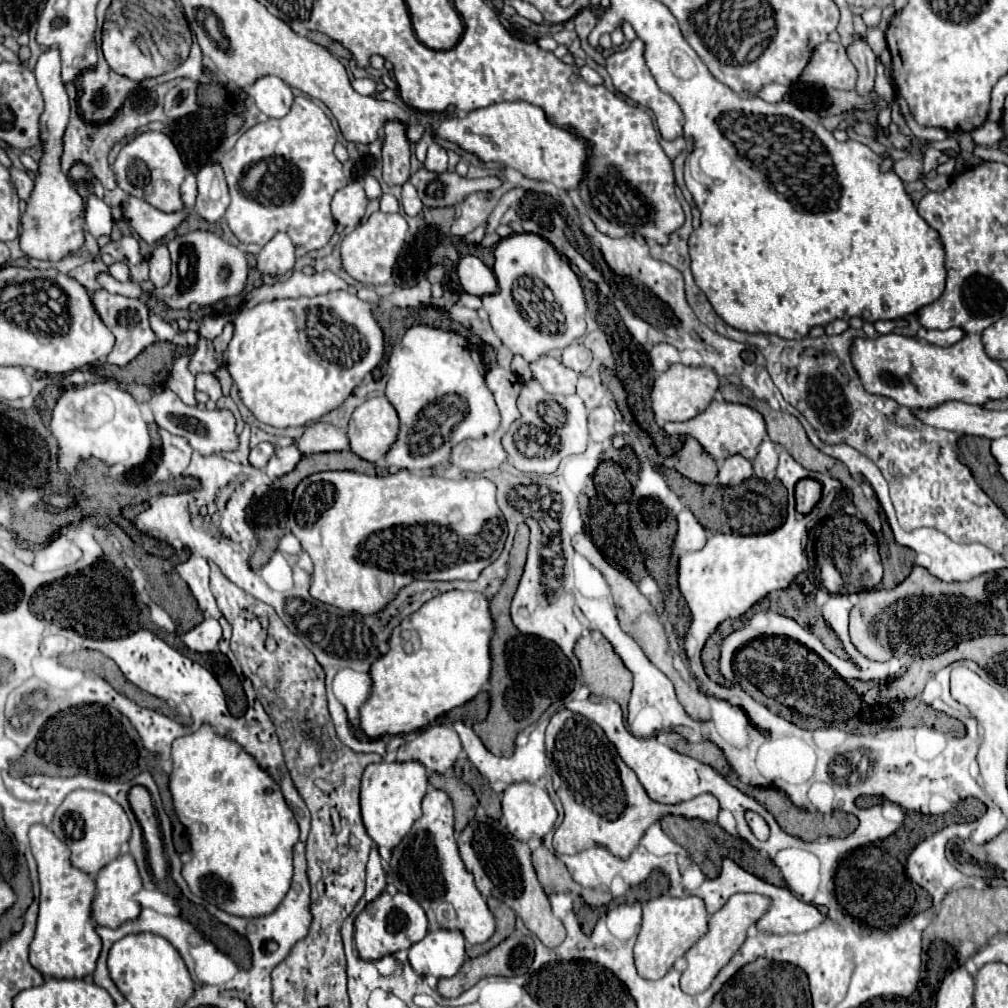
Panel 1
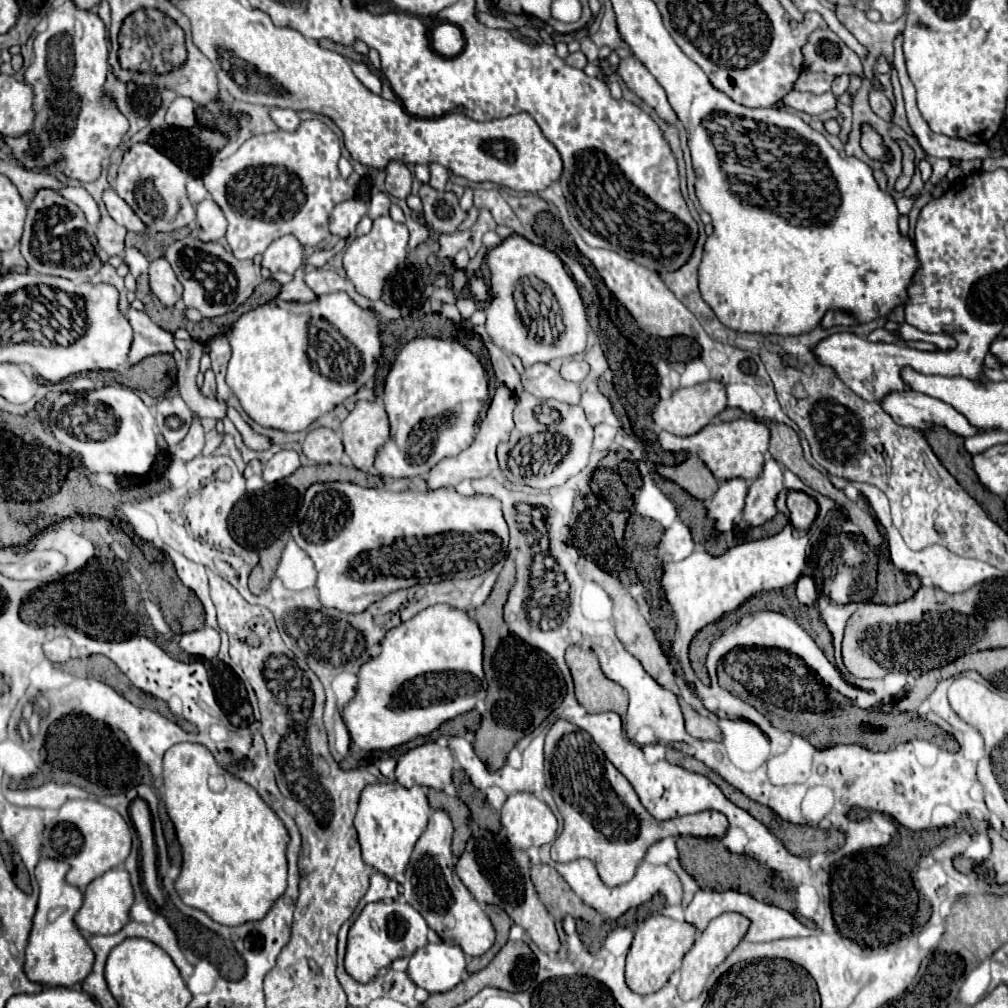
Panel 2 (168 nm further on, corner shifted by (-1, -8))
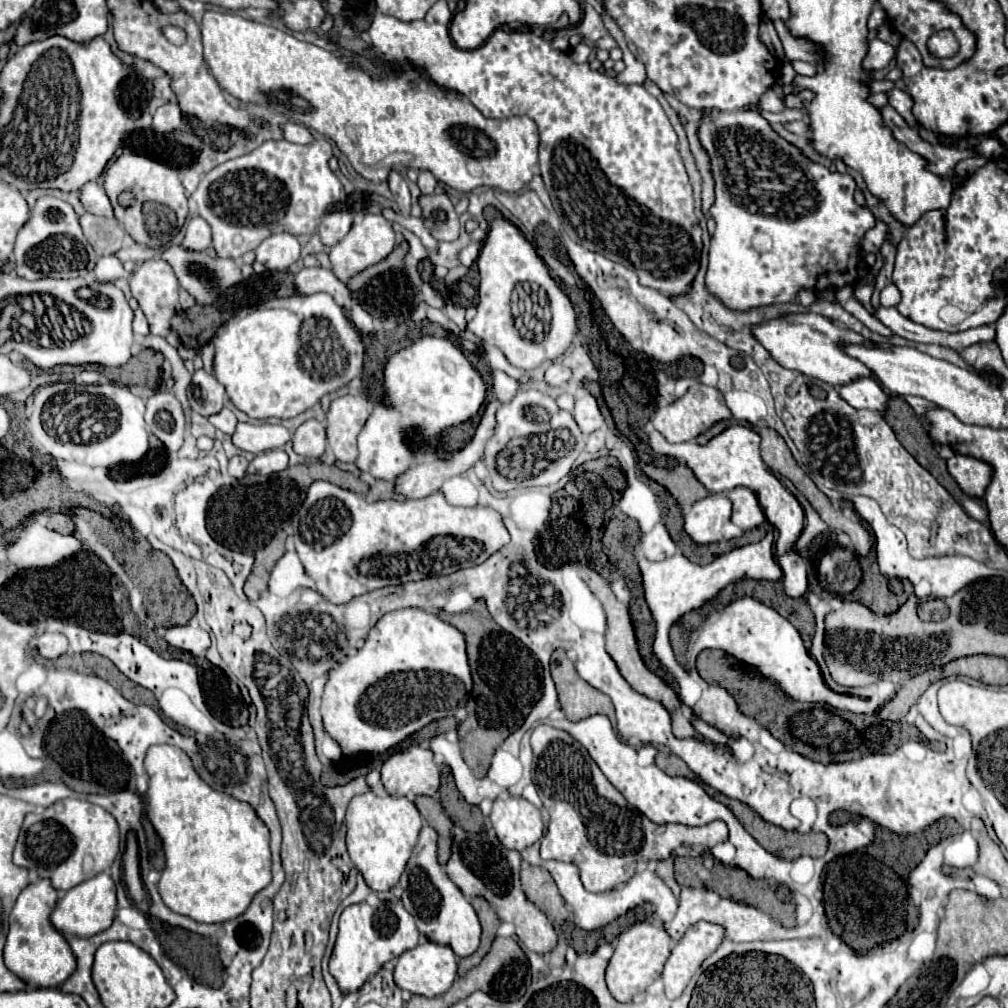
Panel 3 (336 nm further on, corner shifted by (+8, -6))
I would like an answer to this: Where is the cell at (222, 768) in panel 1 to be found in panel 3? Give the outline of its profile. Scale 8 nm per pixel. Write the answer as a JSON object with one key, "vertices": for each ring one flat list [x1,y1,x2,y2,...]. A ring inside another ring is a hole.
{"vertices":[[153,745,153,747,149,747,147,757,145,757,145,769,149,773,149,791,147,791,147,807,149,807,149,811,147,813,149,813,149,819,151,819,153,827,155,827,155,831,159,833,159,837,163,841,163,849,165,849,165,869,163,869,161,879,157,883,157,889,159,889,165,905,169,909,173,909,175,913,187,915,187,917,191,917,191,919,195,919,199,923,225,923,225,921,231,921,231,919,243,915,247,911,247,905,251,905,255,893,259,893,263,887,267,887,271,883,271,851,269,851,267,825,263,825,263,821,257,817,255,809,249,803,235,801,235,797,209,787,199,777,199,773,195,771,193,761,187,757,187,753,183,753,183,749,179,749,179,747,173,747,173,745]]}

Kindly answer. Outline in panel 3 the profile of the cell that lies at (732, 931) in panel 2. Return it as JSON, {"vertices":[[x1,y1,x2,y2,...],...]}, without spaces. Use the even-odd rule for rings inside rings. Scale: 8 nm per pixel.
{"vertices":[[699,921,685,931,681,941,673,947,663,969,665,995,669,999,681,997,689,979,697,973,701,963,721,945,723,937,725,929,709,921]]}

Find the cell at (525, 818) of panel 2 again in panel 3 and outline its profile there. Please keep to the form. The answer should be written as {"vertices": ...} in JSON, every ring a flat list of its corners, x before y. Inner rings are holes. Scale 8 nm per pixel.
{"vertices":[[523,797,495,799,491,823,499,841,507,849,523,851,543,837,543,819,539,809]]}

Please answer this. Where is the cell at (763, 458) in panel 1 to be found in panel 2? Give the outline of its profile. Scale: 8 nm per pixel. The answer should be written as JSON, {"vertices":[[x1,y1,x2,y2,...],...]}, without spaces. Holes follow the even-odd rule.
{"vertices":[[768,459,764,465,762,475,750,483,748,495,746,495,746,507,744,507,744,519,750,527,760,527,766,521,774,519,776,515,776,493,784,489,784,477,782,467]]}

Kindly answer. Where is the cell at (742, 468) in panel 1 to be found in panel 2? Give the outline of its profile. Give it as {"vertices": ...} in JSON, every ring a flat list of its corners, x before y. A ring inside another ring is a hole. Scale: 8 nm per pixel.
{"vertices":[[730,479,720,483,716,495,706,501,708,517,714,521,714,529,720,533,732,531,742,517,744,497,748,491,748,483,744,479]]}

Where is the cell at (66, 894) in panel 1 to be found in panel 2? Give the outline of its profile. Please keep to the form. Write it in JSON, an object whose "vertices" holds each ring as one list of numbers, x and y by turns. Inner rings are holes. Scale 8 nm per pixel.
{"vertices":[[42,859,36,867,40,899,26,943,24,973,30,981,50,987,74,987,76,983,82,983,92,971,94,963,94,951,74,925,74,915,82,907,82,891,66,883,66,873,68,865,54,859]]}

